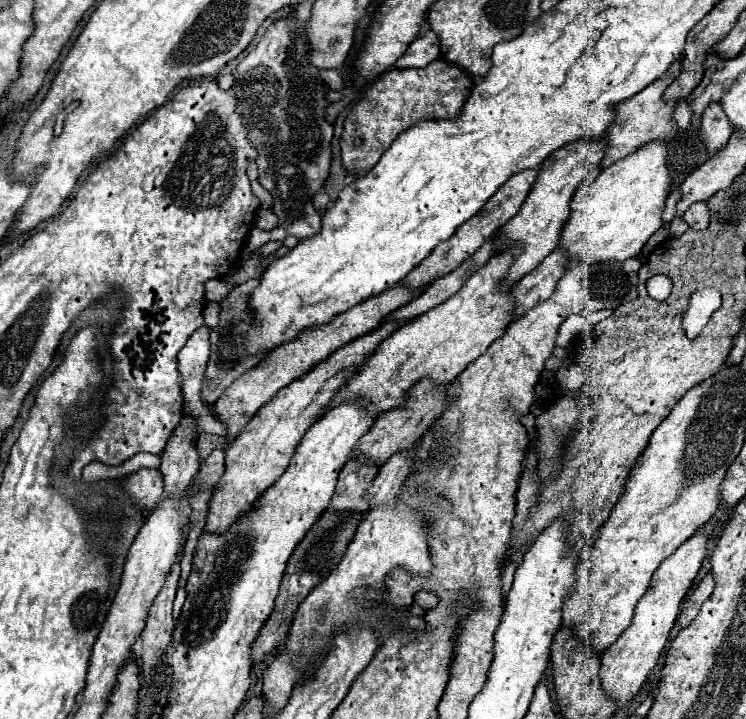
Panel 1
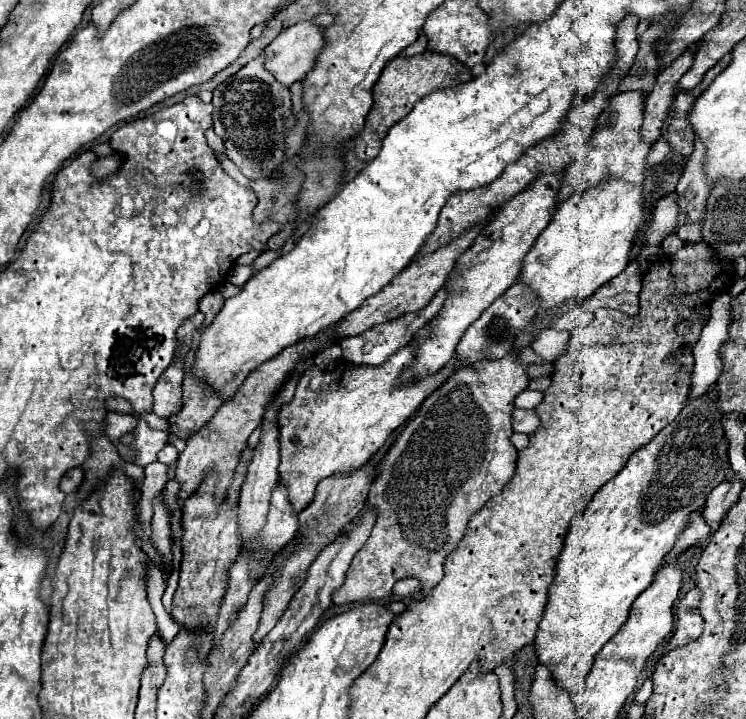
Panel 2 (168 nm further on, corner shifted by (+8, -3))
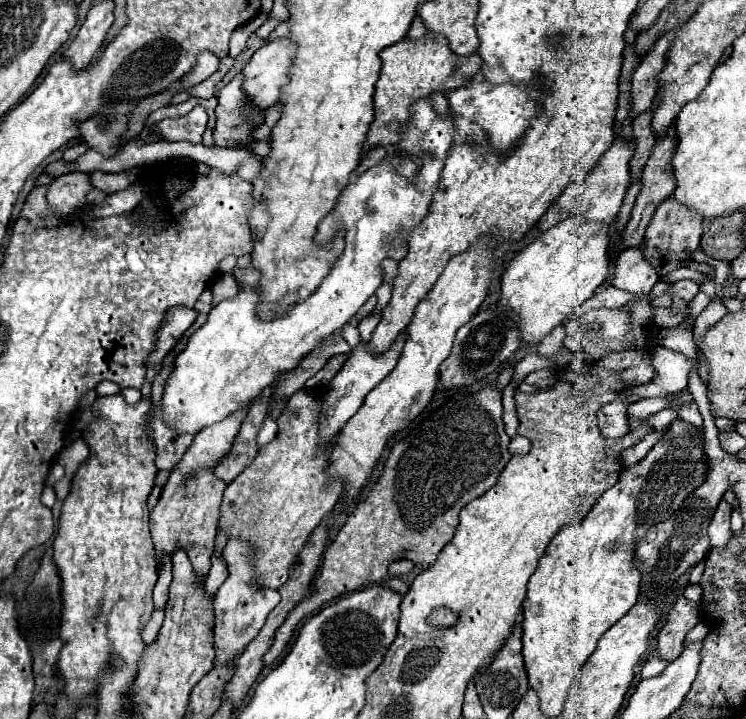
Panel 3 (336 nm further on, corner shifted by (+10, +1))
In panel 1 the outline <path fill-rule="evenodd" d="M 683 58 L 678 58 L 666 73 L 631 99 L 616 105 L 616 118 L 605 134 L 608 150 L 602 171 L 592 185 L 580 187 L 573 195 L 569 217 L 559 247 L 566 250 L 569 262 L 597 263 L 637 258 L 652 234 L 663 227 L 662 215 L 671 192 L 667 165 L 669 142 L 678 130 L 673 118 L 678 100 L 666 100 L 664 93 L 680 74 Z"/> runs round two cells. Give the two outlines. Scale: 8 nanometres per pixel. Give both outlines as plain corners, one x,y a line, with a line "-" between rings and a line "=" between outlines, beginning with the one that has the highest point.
683,58
676,59
662,77
656,79
654,83
645,87
644,90
639,91
636,96
616,105
616,118
614,118
614,122
608,127
604,136
606,142
608,142
608,150
606,150
606,155
602,160
601,168
609,167
610,164
623,159
626,155
630,155
630,153
636,151
637,147
646,143
656,140
671,141
676,136
678,130
673,116
678,100
666,100
663,98
666,89
680,74
682,60
=
656,140
602,168
592,185
580,187
573,195
569,217
559,247
566,250
569,262
597,263
637,258
652,234
663,227
662,215
671,192
667,165
669,140

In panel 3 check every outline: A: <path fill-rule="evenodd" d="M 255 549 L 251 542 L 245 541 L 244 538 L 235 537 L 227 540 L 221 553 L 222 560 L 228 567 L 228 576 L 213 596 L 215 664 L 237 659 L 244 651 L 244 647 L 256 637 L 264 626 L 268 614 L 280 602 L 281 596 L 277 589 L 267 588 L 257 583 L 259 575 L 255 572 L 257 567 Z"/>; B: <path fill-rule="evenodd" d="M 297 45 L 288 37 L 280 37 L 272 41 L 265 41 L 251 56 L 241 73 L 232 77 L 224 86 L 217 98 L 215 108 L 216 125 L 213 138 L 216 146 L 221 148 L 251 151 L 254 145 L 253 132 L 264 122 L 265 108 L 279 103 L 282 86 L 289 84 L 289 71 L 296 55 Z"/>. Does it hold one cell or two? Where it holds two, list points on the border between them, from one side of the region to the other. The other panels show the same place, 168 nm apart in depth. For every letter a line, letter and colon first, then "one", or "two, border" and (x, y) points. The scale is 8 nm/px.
A: one
B: two, border (241, 73), (244, 75), (243, 89), (258, 106), (265, 107)

